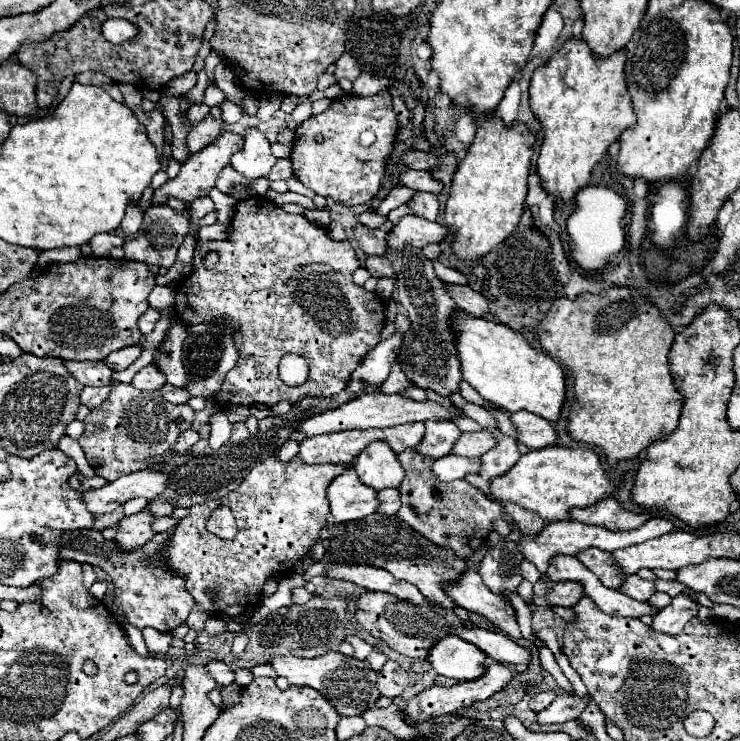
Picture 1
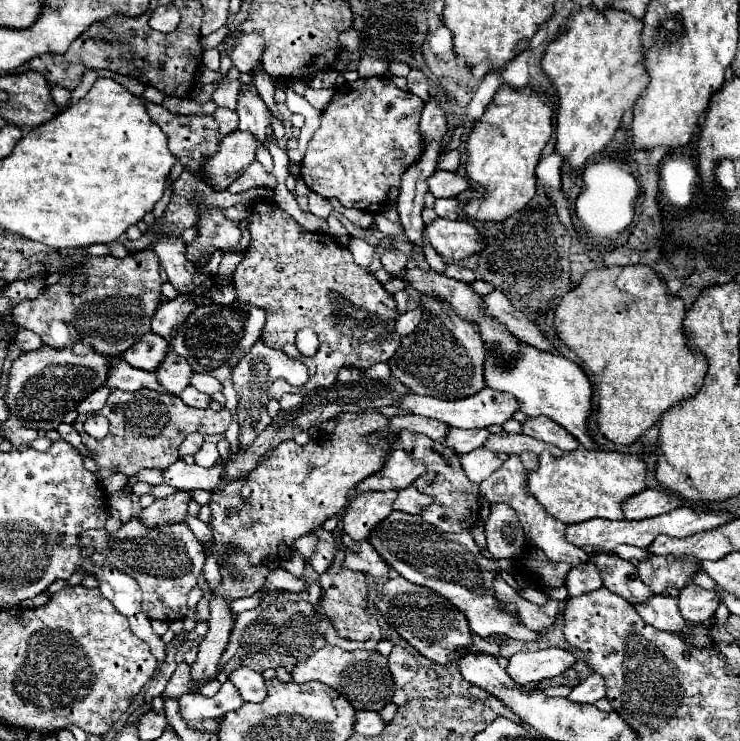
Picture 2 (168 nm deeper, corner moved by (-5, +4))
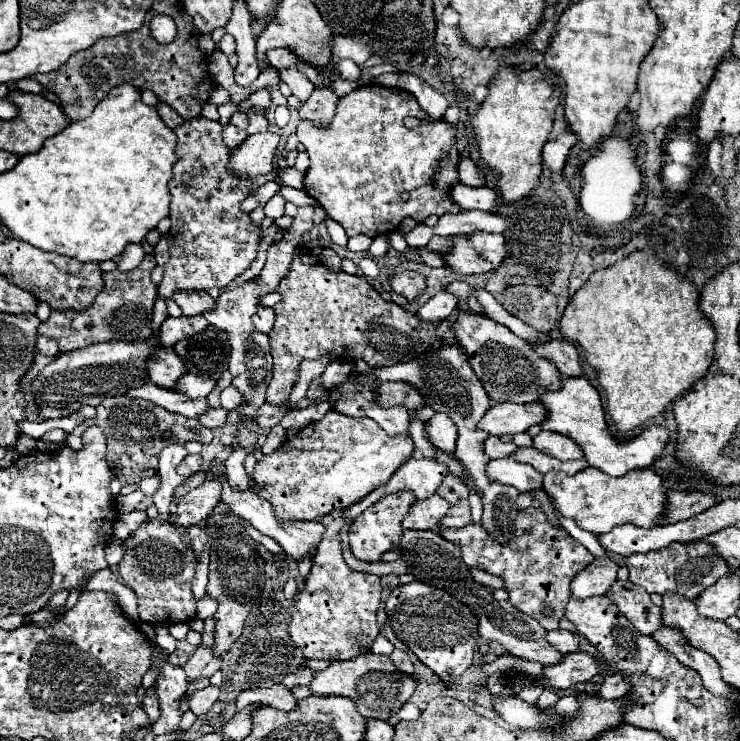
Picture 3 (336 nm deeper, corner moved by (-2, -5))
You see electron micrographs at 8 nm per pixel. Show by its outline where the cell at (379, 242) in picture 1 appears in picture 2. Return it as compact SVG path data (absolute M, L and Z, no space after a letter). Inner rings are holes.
M387 248L381 254L381 264L389 274L397 274L407 266L407 256L397 248Z

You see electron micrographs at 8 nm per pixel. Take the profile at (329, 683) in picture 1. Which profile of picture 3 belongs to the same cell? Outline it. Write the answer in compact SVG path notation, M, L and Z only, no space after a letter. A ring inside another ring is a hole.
M362 653L356 655L350 661L334 661L326 671L318 671L314 681L310 683L310 689L318 697L330 697L330 695L342 695L354 699L358 711L364 717L374 719L388 719L390 715L398 713L400 707L410 699L410 695L416 689L416 677L400 673L392 659L386 655L374 655L374 653Z

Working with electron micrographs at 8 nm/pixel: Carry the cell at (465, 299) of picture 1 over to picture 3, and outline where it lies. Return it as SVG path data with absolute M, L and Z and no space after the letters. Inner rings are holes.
M552 339L552 343L546 343L546 345L532 345L534 351L538 355L544 355L548 357L550 361L556 363L558 371L564 375L564 377L580 377L584 371L582 371L582 365L580 365L580 357L578 357L578 349L572 341L566 341L566 339Z

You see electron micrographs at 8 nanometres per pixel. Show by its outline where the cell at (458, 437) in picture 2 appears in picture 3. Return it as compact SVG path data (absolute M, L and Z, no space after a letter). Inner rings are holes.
M488 437L484 451L490 459L502 459L502 457L510 457L516 451L514 443L502 443L498 437Z

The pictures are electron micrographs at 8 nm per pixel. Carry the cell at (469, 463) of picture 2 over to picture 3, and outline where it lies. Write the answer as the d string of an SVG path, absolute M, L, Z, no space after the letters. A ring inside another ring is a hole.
M506 457L506 459L492 459L488 463L488 477L504 485L514 485L520 493L528 493L528 491L542 489L544 475L536 471L532 465Z

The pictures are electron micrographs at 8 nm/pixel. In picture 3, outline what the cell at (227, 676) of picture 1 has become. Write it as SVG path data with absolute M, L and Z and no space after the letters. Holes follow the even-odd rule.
M272 685L270 689L246 689L240 693L236 707L240 711L250 703L262 703L262 705L276 707L282 711L292 711L294 707L298 707L298 699L294 697L292 689L284 685Z

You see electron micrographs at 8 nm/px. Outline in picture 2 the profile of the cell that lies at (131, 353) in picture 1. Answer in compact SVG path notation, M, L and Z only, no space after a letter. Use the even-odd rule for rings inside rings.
M149 332L145 334L145 338L141 338L141 342L137 342L135 346L131 346L121 358L125 362L129 362L135 368L141 370L155 370L159 366L159 362L163 360L165 352L167 352L167 340Z

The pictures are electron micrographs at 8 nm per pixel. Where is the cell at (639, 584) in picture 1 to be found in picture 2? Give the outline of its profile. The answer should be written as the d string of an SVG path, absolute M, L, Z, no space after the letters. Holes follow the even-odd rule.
M647 554L647 558L637 565L639 577L653 590L653 594L661 594L665 588L683 588L689 584L691 576L701 570L701 564L693 558L673 558L673 556L655 556Z

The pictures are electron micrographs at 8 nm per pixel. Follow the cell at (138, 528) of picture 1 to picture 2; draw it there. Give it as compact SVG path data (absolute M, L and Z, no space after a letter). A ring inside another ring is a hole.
M181 490L163 500L155 500L149 508L143 508L139 512L139 518L141 518L141 522L145 522L145 526L163 526L163 524L183 522L183 518L187 516L189 500L191 500L189 492Z

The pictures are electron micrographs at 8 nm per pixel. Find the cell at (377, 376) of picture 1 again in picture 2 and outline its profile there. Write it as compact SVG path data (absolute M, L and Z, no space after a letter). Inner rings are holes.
M415 308L415 310L409 310L405 312L403 316L397 318L397 324L395 324L395 334L397 336L407 336L409 332L415 330L417 322L421 320L421 308Z

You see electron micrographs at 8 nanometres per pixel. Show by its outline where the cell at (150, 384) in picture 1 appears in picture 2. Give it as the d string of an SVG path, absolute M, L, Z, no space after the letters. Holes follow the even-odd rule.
M181 326L177 330L173 330L173 334L169 336L169 354L165 354L165 362L161 362L161 366L155 370L157 380L161 382L161 386L171 392L171 394L181 394L187 386L189 386L189 378L191 378L191 368L187 364L185 358L181 358L175 350L171 340L179 334Z

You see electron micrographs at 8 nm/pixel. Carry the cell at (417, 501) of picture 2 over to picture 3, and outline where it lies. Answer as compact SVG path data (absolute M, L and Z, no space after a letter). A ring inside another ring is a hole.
M432 495L426 501L418 501L416 505L410 507L408 515L402 521L404 529L436 529L436 525L442 521L442 517L448 513L450 503L440 497Z

